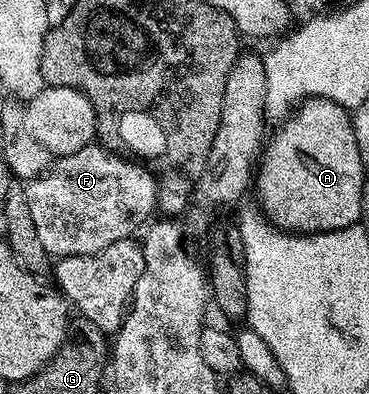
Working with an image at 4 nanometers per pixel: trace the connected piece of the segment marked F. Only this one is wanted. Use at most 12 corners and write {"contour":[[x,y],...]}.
{"contour":[[93,142],[24,184],[47,255],[135,237],[157,177]]}

